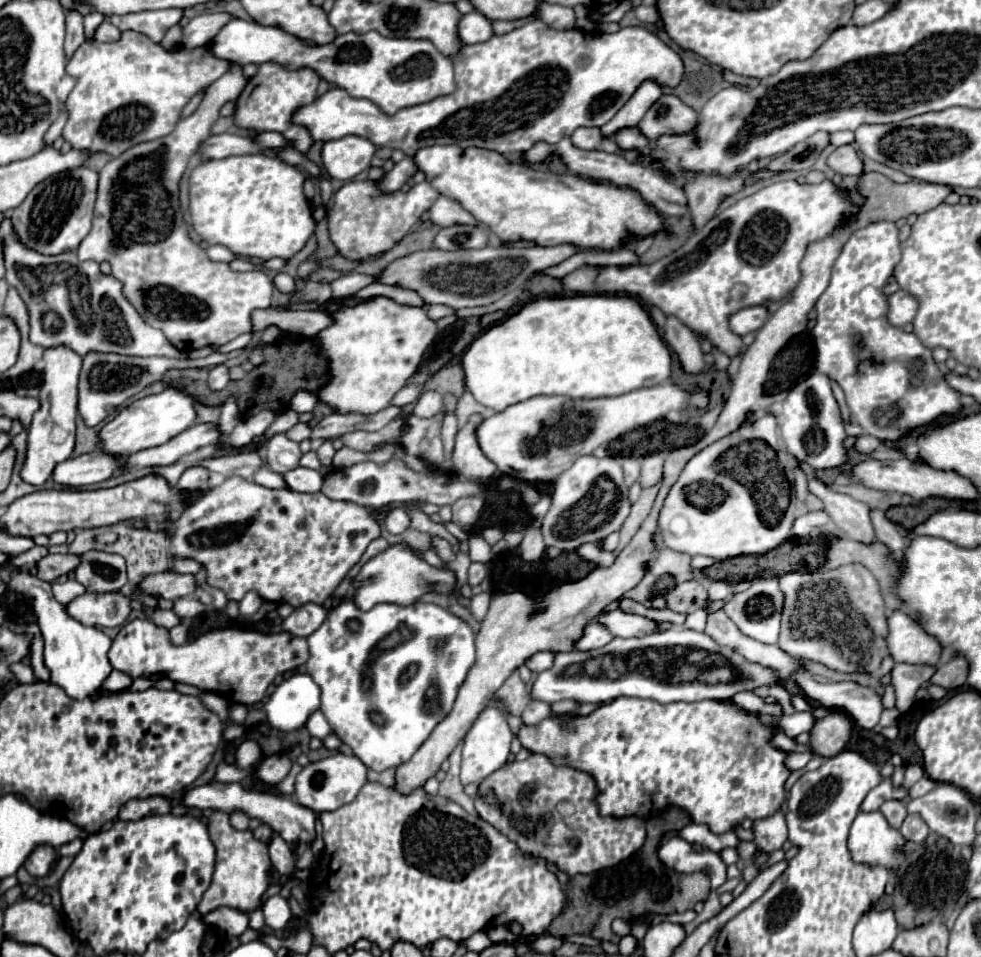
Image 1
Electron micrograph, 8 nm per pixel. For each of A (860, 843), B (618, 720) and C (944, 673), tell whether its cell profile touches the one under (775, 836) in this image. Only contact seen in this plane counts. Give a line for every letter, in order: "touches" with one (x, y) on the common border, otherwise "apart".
A: apart
B: touches (767, 815)
C: apart

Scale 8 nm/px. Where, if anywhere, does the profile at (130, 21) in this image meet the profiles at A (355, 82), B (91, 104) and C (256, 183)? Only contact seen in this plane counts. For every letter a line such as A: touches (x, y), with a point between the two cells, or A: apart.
A: apart
B: touches (143, 34)
C: apart

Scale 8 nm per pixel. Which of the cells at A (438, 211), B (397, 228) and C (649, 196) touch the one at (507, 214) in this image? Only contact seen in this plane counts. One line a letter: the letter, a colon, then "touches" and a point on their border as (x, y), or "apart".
A: touches (460, 205)
B: touches (431, 185)
C: touches (639, 194)

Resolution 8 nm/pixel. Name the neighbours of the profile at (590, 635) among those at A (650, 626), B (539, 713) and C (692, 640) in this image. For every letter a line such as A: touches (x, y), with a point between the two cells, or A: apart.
A: touches (606, 627)
B: apart
C: touches (596, 648)

